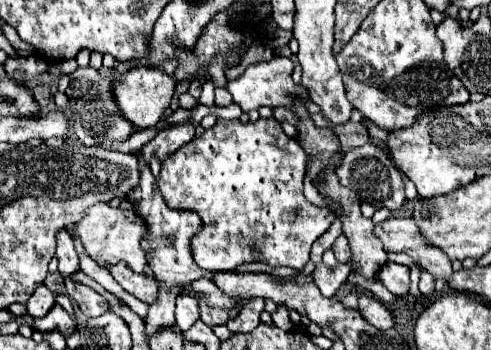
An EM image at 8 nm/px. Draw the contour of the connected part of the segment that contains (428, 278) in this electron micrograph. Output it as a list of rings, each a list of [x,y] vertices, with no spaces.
[[[422,272],[420,274],[420,292],[424,296],[430,296],[434,294],[434,276],[430,272]]]

